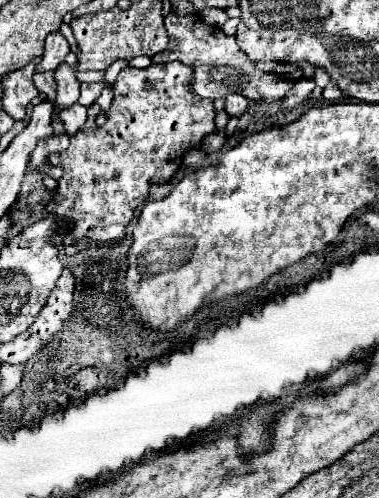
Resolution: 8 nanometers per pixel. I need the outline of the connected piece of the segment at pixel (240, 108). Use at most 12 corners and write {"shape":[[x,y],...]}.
{"shape":[[241,94],[225,96],[225,110],[241,116],[249,100]]}

